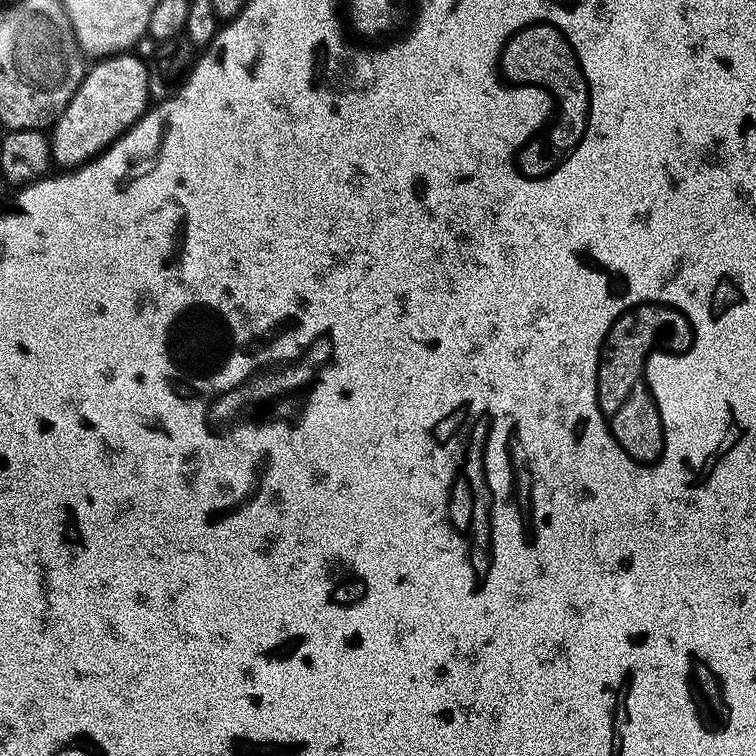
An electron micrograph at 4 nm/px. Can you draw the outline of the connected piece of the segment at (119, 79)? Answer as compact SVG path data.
M117 54L95 61L96 64L84 73L84 80L74 90L74 98L62 110L56 123L50 129L52 158L64 170L79 168L80 165L95 160L120 139L128 129L149 111L148 65L136 54Z

